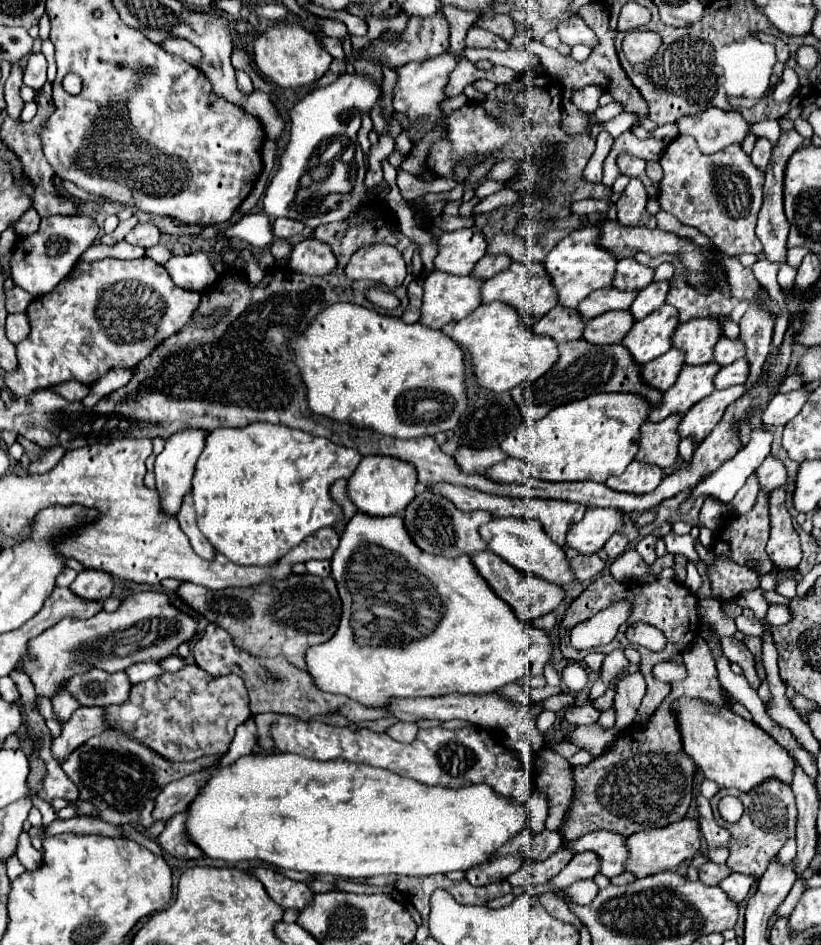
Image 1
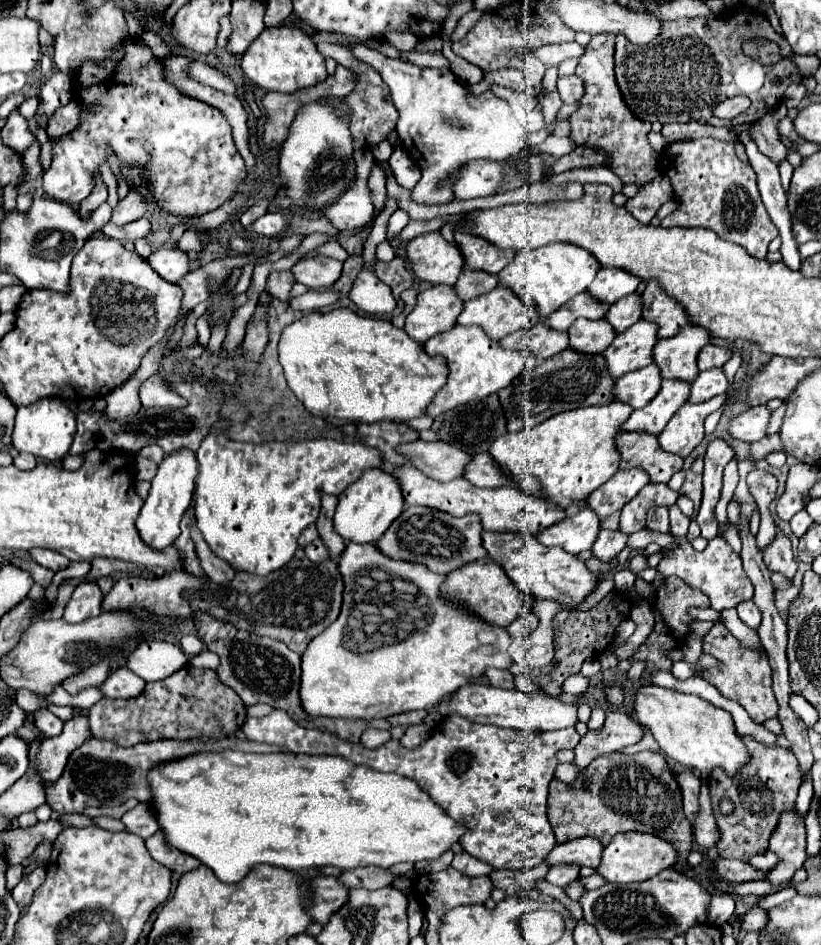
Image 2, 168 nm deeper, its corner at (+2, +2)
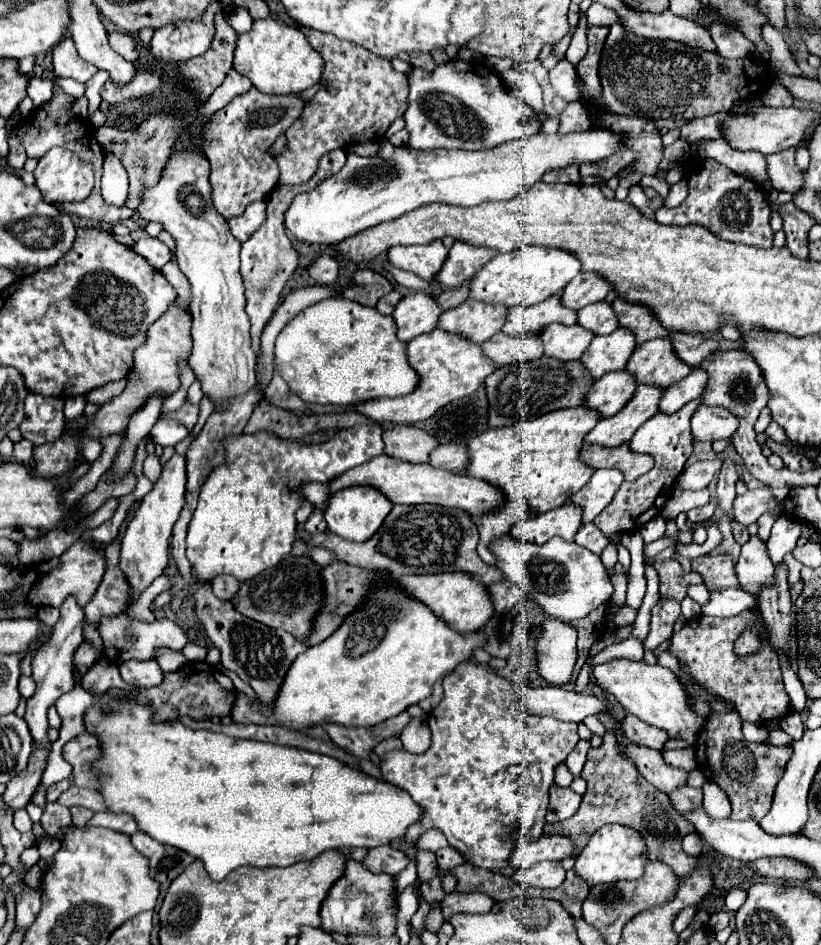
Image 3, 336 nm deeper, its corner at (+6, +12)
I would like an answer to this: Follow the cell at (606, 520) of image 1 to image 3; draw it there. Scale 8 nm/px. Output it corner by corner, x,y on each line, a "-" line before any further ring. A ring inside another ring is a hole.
566,503
558,509
540,513
532,519
520,520
512,527
510,535
530,543
546,543
554,535
572,541
572,535
576,535
578,527
580,507
572,507
572,503

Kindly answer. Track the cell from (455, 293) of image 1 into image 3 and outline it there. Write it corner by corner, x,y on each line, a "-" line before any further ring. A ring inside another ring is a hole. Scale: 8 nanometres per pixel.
410,293
400,299
392,317
398,327
400,341
410,341
416,335
428,333
436,327
442,311
436,299
428,293

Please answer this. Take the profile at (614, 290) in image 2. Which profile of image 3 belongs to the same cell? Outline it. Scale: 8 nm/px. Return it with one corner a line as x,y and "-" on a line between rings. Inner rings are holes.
588,271
578,273
562,291
562,301
570,309
582,309
590,303
604,299
612,291
612,283
600,279
600,275
592,275

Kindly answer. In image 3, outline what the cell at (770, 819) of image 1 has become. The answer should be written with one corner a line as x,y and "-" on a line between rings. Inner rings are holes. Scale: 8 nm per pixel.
710,713
696,741
698,769
704,773
708,781
716,783
728,795
732,803
730,819
736,821
752,819
760,823
760,819
770,811
774,787
780,781
788,759
792,757
792,747
748,743
742,737
740,727
742,727
742,719
738,713
726,713
726,715

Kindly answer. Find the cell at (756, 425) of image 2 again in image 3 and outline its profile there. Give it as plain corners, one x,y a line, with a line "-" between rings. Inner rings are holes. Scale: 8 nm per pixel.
700,405
698,411
692,415
692,435
700,441
728,439
736,433
736,427
736,415
730,415
730,411
724,407

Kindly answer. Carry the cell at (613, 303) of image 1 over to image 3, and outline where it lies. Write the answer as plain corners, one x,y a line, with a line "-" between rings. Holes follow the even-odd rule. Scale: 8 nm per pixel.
556,293
532,307
510,307
502,331
510,337
518,337
524,333
534,335
544,331
544,327
556,321
564,325
572,325
576,323
576,315
578,311
568,311
568,307
560,303
560,293

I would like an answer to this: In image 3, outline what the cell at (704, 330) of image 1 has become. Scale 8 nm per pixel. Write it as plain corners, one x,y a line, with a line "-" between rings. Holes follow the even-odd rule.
670,337
650,339
648,343
638,345
626,369
636,375
638,383
660,387
670,387
692,371
692,367
688,367
682,359
676,359

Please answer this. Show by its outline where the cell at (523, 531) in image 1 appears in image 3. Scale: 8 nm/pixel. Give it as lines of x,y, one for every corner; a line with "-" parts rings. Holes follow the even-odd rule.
500,535
490,543
490,551
504,577
526,591
530,599
540,603
540,607
556,619
582,619
600,603
606,603
614,591
600,557
564,539
552,537
548,543
536,545
518,541
512,535

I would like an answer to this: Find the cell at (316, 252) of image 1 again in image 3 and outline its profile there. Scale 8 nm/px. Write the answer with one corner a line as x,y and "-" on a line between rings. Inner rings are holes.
318,255
314,261
310,261
306,271
318,285
336,285
340,263
332,255

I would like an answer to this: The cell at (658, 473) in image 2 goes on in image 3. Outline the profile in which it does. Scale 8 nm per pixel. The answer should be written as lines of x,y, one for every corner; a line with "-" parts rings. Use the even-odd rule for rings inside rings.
586,443
582,447
582,461
600,469
600,467
616,467
624,471
626,481
636,481
640,475
652,469
652,455
636,453
622,443
620,447
598,447
596,443

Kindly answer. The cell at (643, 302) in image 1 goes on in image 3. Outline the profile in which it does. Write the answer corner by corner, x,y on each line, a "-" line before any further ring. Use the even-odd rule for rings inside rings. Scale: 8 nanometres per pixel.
600,301
600,303
590,303
588,307
578,311
578,323
596,335
608,335
616,331
616,315
612,315
612,303
610,301

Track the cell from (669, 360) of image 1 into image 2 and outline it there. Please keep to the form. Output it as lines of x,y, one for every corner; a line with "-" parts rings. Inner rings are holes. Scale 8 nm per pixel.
648,365
644,369
626,373
624,377
616,379
612,397
614,401
628,403
632,409
642,409
660,391
660,383
662,377
656,365

